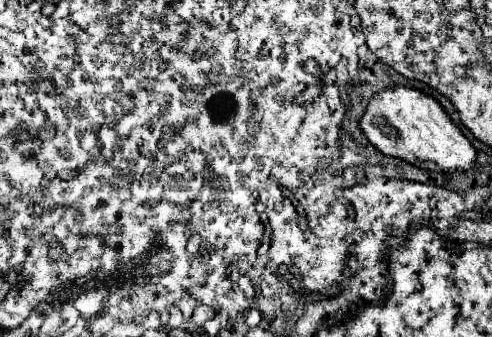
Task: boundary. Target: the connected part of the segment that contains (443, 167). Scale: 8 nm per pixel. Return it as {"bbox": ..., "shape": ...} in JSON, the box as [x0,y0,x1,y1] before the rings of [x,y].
{"bbox":[360,88,476,172],"shape":[[[384,88],[372,96],[360,118],[360,130],[382,154],[402,158],[414,166],[434,172],[470,170],[476,162],[476,150],[470,140],[452,124],[446,110],[432,96],[408,88]]]}

